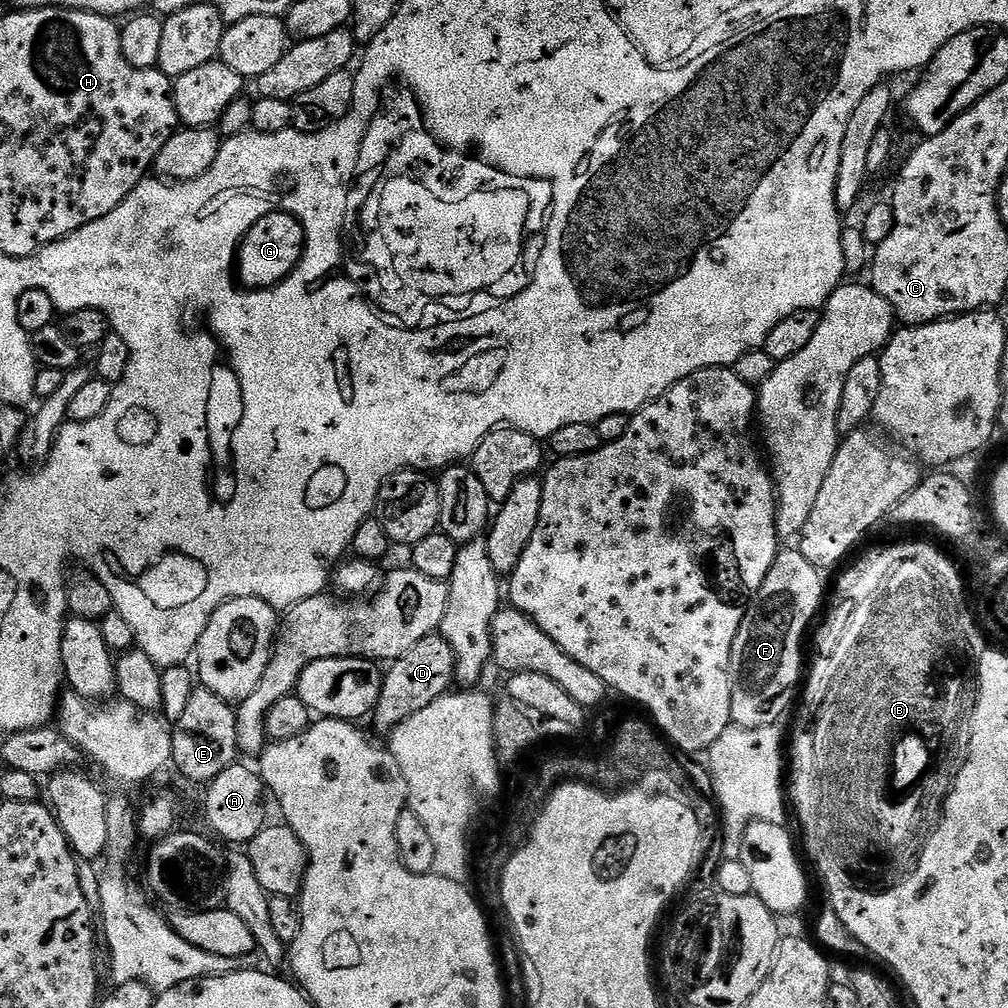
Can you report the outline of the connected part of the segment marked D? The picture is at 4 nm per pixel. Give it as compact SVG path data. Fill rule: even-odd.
M438 634L422 638L420 642L411 646L406 654L387 665L382 682L382 694L371 714L371 723L376 723L378 731L384 734L391 733L403 720L418 714L418 710L430 706L430 702L434 702L440 696L448 695L455 678L456 663L448 643Z

